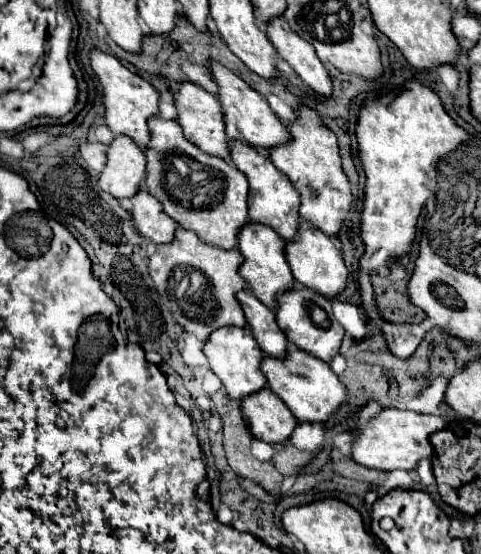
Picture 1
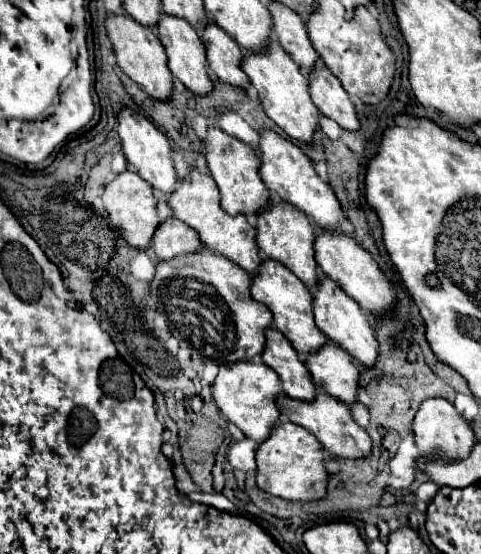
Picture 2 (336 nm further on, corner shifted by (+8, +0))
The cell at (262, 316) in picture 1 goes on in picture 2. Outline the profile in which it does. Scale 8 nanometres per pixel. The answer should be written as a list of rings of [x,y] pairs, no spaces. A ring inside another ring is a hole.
[[[276,328],[264,332],[266,344],[262,352],[262,362],[268,364],[280,378],[284,394],[294,400],[314,400],[316,390],[308,368],[304,366],[298,352]]]

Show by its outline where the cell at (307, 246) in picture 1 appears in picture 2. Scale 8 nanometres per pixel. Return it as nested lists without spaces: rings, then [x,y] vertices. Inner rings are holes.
[[[320,276],[314,290],[314,318],[318,328],[334,342],[338,342],[344,350],[348,350],[362,366],[370,368],[376,362],[376,354],[378,354],[378,342],[374,338],[374,332],[368,324],[368,318],[364,316],[362,308],[356,304],[356,300],[352,296],[348,296],[342,288],[338,288],[338,284],[330,278],[330,276]]]

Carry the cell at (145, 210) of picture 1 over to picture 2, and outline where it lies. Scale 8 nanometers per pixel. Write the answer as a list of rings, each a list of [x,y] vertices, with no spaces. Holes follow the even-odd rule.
[[[178,218],[164,220],[156,228],[150,244],[152,244],[152,250],[158,260],[170,260],[172,256],[188,254],[202,246],[196,236],[196,230],[190,228],[188,224],[180,222]]]

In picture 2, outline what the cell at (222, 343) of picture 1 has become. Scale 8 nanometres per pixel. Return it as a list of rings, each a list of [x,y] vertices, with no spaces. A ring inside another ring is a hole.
[[[240,360],[240,362],[228,362],[220,364],[220,372],[212,384],[212,394],[218,404],[218,408],[224,412],[224,416],[236,424],[236,428],[242,430],[244,436],[256,440],[258,444],[270,434],[272,426],[280,422],[280,412],[276,406],[276,396],[282,392],[278,384],[278,374],[268,368],[266,364]]]

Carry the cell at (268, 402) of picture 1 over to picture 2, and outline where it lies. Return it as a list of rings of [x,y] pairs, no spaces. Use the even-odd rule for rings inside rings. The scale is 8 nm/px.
[[[280,422],[256,450],[256,484],[274,496],[286,500],[320,500],[326,492],[328,472],[324,468],[324,450],[316,436],[292,422]]]

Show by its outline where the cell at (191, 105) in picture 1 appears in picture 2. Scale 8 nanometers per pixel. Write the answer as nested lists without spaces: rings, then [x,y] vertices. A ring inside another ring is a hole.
[[[212,126],[204,138],[204,148],[206,148],[206,164],[220,188],[220,204],[226,212],[232,214],[256,214],[260,206],[266,206],[270,200],[270,192],[260,180],[256,168],[258,168],[258,156],[256,152],[244,144],[242,140],[226,134],[224,130]]]

